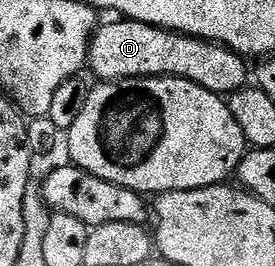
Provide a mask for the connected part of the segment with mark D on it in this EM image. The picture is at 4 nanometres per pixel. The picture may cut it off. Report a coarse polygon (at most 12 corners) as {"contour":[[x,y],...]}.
{"contour":[[138,20],[102,23],[98,81],[178,76],[246,87],[236,52]]}

